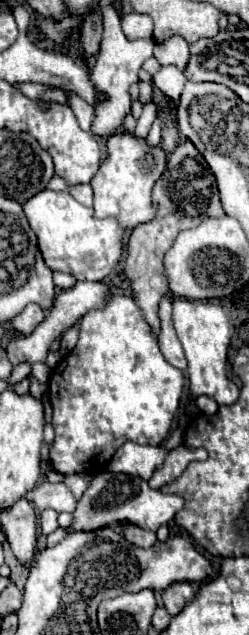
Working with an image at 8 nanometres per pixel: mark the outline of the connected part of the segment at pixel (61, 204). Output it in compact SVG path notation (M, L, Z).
M44 190L24 204L30 228L36 232L38 248L52 272L64 272L76 280L106 280L122 260L124 232L114 218L98 220L94 210L74 200L68 192Z

